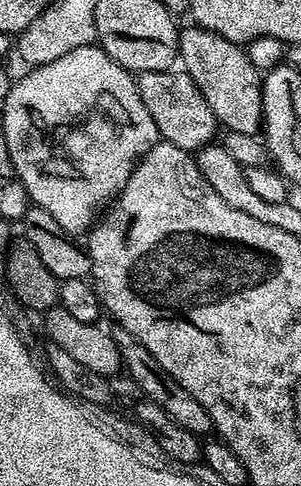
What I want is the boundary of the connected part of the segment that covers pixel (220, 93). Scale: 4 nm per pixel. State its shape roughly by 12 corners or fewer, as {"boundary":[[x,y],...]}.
{"boundary":[[197,24],[181,69],[223,131],[262,129],[262,79],[247,51]]}

